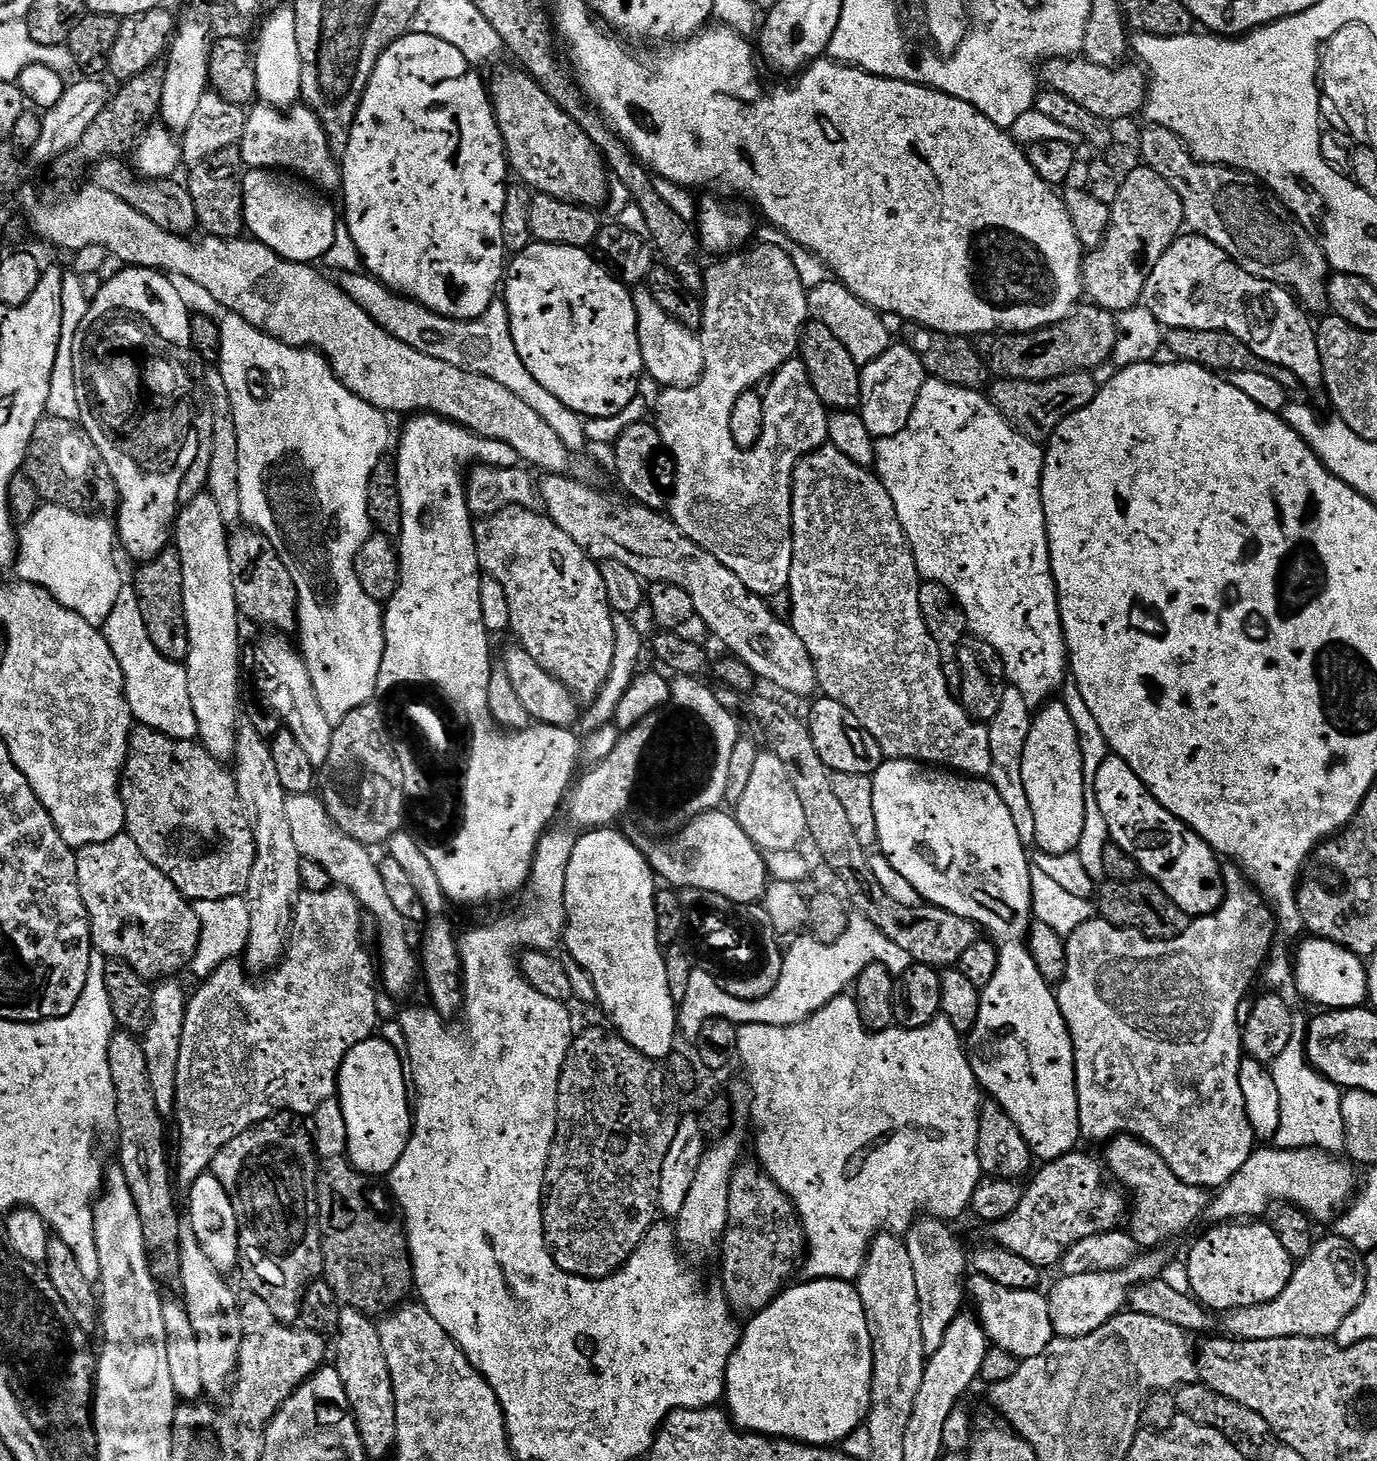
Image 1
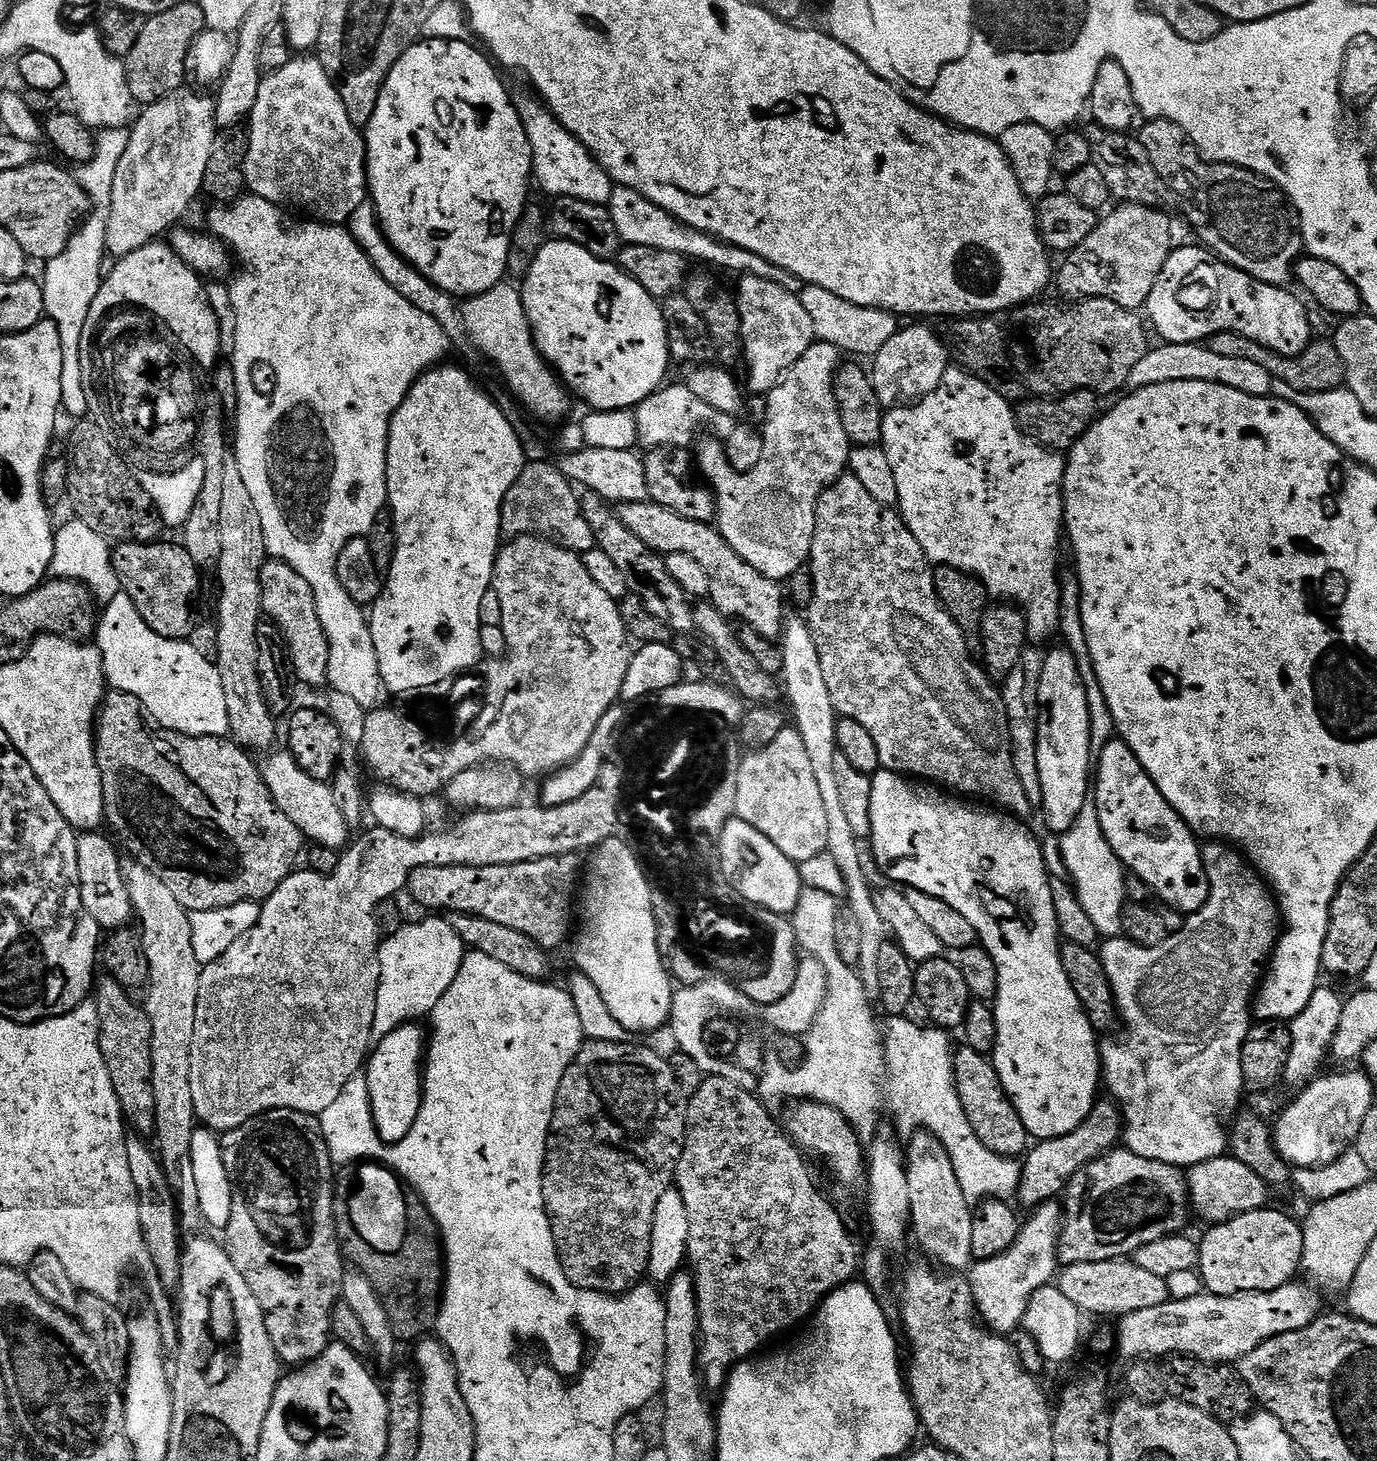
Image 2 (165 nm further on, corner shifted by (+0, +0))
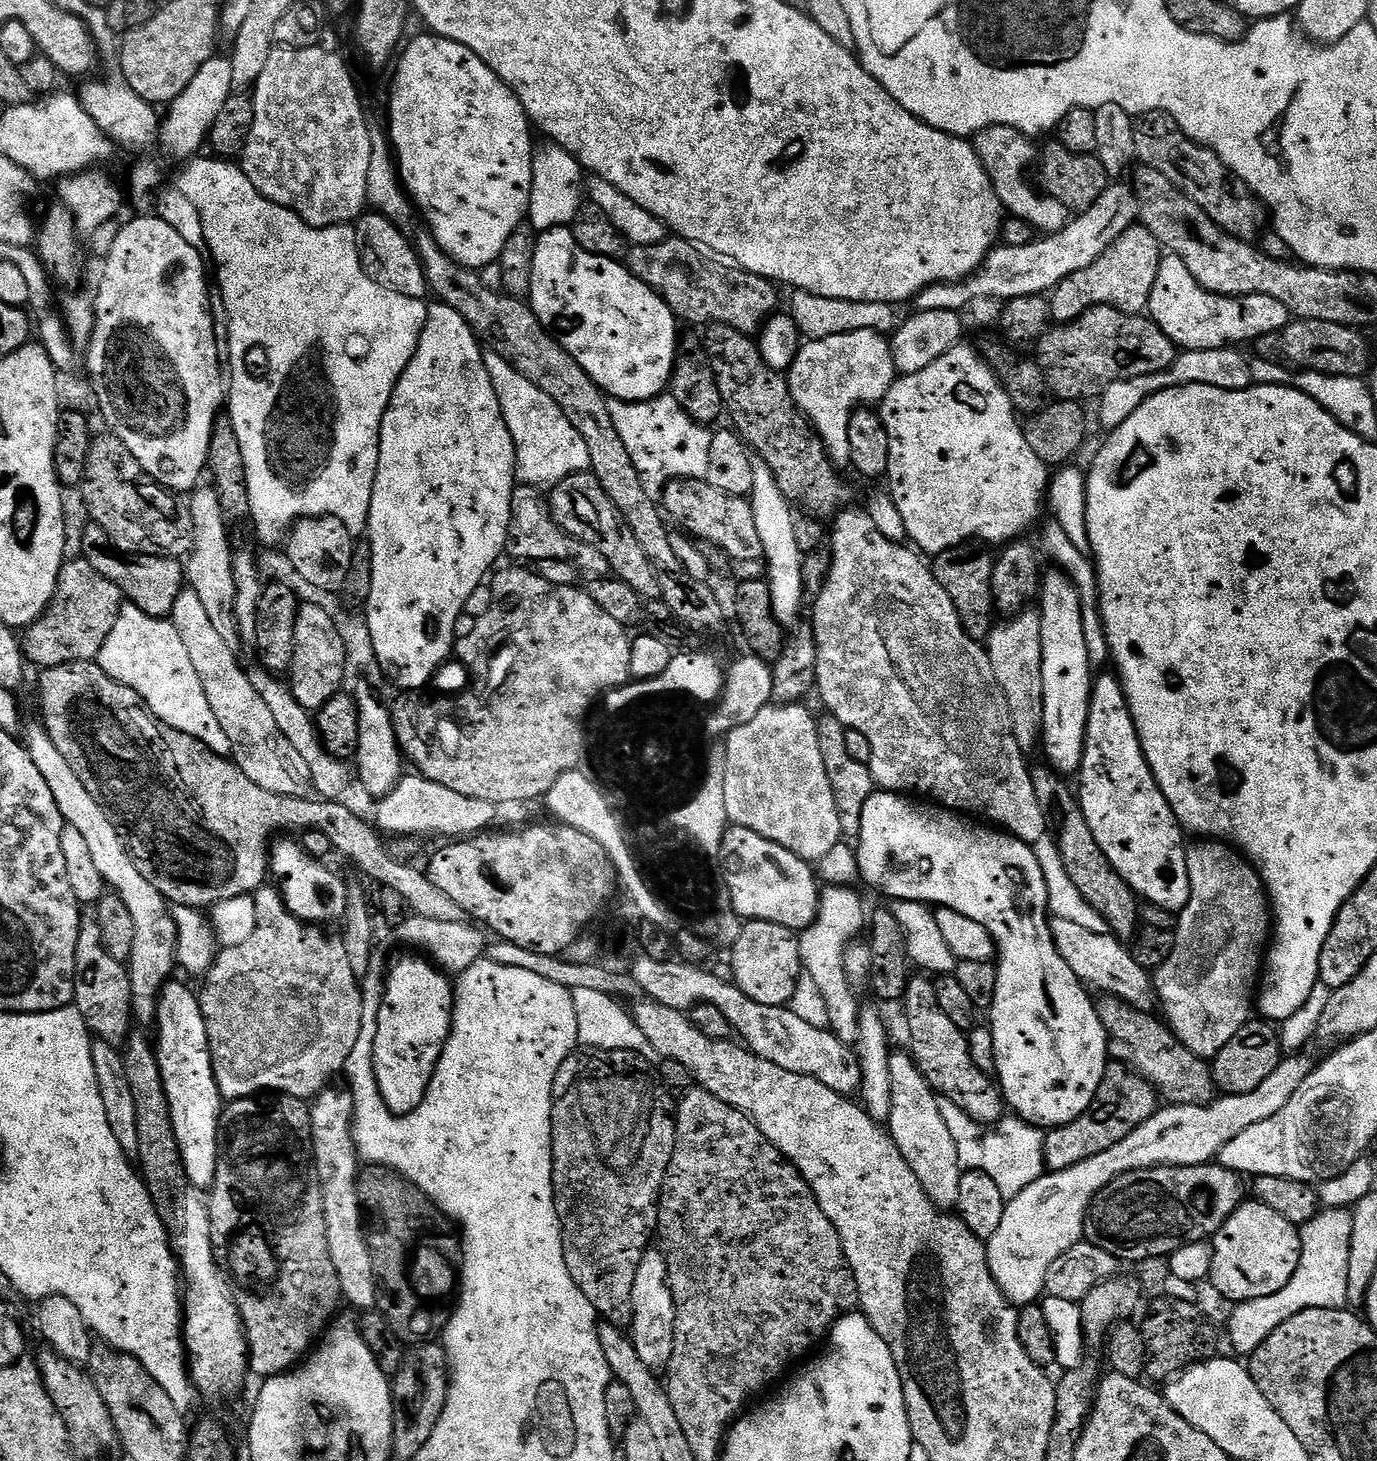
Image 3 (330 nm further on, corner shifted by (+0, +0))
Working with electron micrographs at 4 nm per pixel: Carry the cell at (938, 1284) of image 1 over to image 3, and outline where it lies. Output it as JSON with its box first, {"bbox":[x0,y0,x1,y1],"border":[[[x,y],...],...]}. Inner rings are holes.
{"bbox":[886,1051,962,1209],"border":[[[893,1051],[890,1058],[890,1074],[892,1113],[887,1118],[886,1126],[898,1150],[902,1150],[902,1158],[906,1158],[914,1174],[918,1174],[918,1180],[928,1197],[940,1208],[955,1209],[962,1169],[954,1134],[950,1134],[950,1126],[946,1126],[946,1118],[942,1118],[941,1097],[928,1085],[928,1079],[907,1051]]]}

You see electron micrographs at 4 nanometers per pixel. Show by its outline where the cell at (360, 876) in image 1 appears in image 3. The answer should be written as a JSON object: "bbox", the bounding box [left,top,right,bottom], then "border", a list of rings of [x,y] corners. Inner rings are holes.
{"bbox":[170,586,314,797],"border":[[[189,586],[178,594],[170,619],[172,625],[178,630],[178,638],[182,638],[182,646],[186,648],[186,654],[190,654],[190,662],[194,666],[195,672],[198,673],[198,679],[202,682],[202,690],[206,690],[206,702],[210,702],[210,710],[214,710],[214,718],[218,718],[226,738],[230,738],[231,759],[242,770],[242,774],[246,774],[246,778],[250,778],[250,782],[262,786],[262,790],[270,790],[270,794],[311,797],[314,789],[310,778],[310,766],[306,766],[302,754],[298,754],[298,750],[294,750],[294,746],[287,741],[282,730],[278,730],[278,722],[274,722],[274,717],[270,715],[266,704],[262,702],[262,697],[251,685],[249,673],[240,665],[240,660],[236,657],[237,649],[228,646],[221,635],[214,630],[210,624],[209,615],[202,606],[201,599]]]}

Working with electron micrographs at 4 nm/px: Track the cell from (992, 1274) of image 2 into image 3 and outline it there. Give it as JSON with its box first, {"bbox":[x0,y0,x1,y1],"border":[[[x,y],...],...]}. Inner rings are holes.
{"bbox":[986,1054,1314,1306],"border":[[[1292,1054],[1281,1059],[1280,1065],[1258,1086],[1258,1090],[1250,1090],[1250,1094],[1238,1094],[1237,1096],[1221,1095],[1210,1104],[1202,1106],[1182,1106],[1181,1104],[1168,1104],[1157,1107],[1155,1114],[1146,1118],[1142,1126],[1138,1126],[1122,1142],[1110,1146],[1102,1154],[1094,1154],[1094,1158],[1086,1158],[1086,1162],[1078,1162],[1078,1166],[1070,1166],[1070,1170],[1061,1172],[1048,1172],[1039,1176],[1033,1184],[1026,1186],[1022,1194],[1018,1194],[1013,1200],[1004,1205],[1002,1223],[998,1230],[986,1241],[988,1249],[988,1265],[998,1282],[998,1286],[1006,1294],[1006,1298],[1013,1306],[1037,1303],[1045,1295],[1044,1283],[1046,1274],[1054,1262],[1066,1250],[1084,1240],[1084,1223],[1088,1217],[1088,1208],[1092,1199],[1108,1185],[1112,1180],[1118,1179],[1127,1172],[1137,1172],[1147,1168],[1185,1168],[1186,1166],[1198,1166],[1199,1164],[1213,1163],[1219,1157],[1222,1146],[1226,1142],[1234,1142],[1242,1130],[1250,1130],[1250,1126],[1258,1126],[1258,1122],[1266,1122],[1266,1118],[1274,1118],[1294,1094],[1298,1094],[1298,1086],[1312,1073],[1314,1061],[1305,1054]]]}

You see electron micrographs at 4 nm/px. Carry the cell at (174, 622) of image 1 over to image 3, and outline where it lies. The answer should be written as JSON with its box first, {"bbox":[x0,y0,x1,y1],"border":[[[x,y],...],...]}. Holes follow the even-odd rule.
{"bbox":[80,523,186,617],"border":[[[89,523],[82,535],[80,556],[86,562],[90,562],[90,566],[94,566],[94,570],[98,570],[98,574],[102,574],[102,578],[110,578],[110,582],[114,582],[114,586],[118,586],[121,597],[127,603],[138,606],[138,610],[151,616],[171,617],[174,602],[178,598],[178,594],[183,592],[186,587],[185,565],[179,559],[170,556],[125,554],[113,544],[112,539],[106,534],[106,530],[102,530],[102,526],[94,523]]]}

